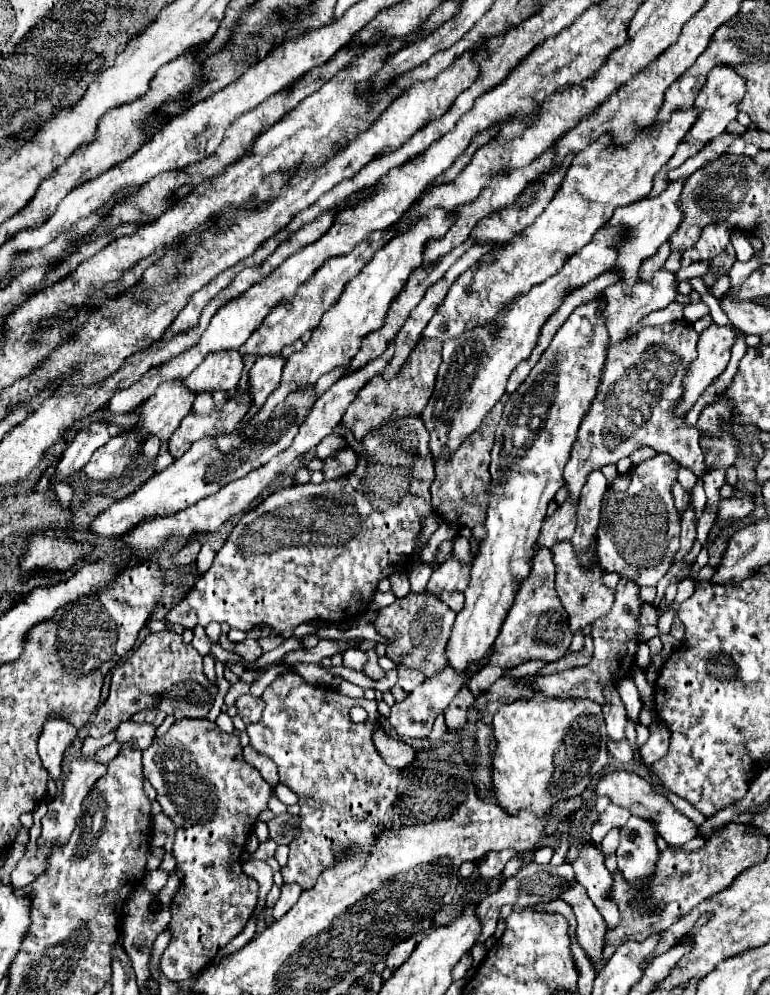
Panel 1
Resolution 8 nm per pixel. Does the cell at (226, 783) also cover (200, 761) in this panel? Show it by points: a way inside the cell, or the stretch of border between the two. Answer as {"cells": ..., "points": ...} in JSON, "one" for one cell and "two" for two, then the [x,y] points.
{"cells":"one","points":[[233,769]]}

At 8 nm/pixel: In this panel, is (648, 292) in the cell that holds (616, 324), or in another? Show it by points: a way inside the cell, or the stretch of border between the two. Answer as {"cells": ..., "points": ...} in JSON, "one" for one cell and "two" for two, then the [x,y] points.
{"cells":"one","points":[[640,303]]}

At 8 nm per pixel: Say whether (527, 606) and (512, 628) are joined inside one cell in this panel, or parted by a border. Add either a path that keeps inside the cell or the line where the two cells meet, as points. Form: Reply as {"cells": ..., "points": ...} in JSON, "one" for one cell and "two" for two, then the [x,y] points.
{"cells":"one","points":[[517,616]]}

